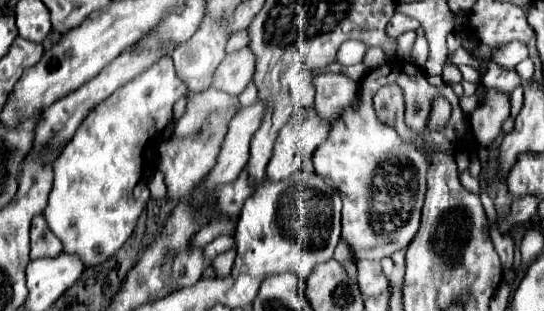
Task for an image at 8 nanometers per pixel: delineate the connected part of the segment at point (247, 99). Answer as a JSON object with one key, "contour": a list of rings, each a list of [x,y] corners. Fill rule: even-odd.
{"contour":[[[251,82],[251,86],[247,86],[247,90],[243,94],[239,94],[239,106],[245,108],[245,106],[253,106],[255,102],[257,102],[257,88]]]}

